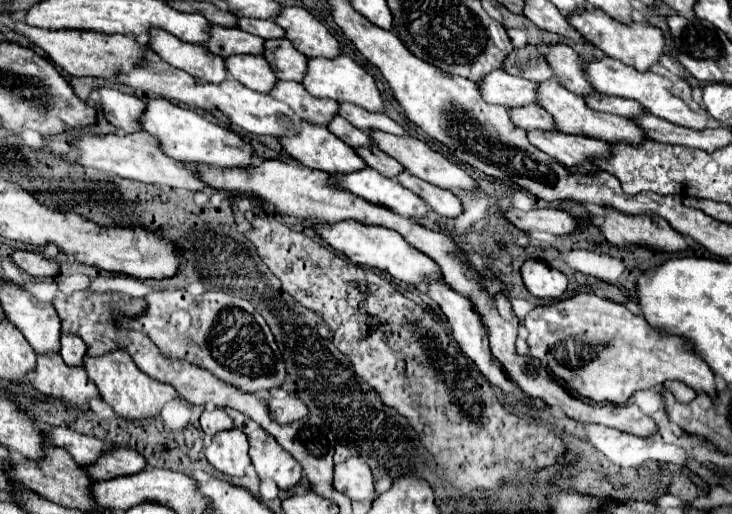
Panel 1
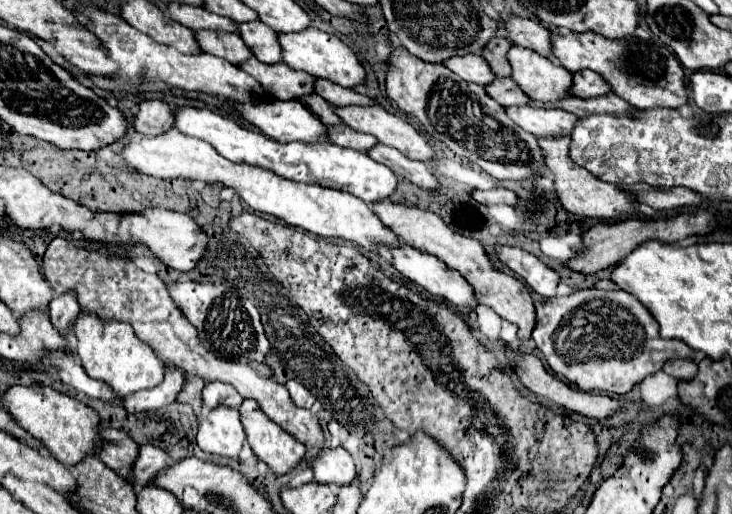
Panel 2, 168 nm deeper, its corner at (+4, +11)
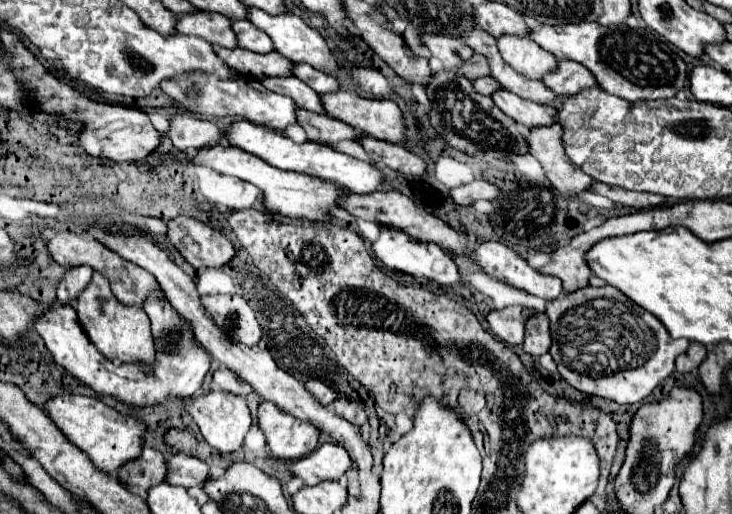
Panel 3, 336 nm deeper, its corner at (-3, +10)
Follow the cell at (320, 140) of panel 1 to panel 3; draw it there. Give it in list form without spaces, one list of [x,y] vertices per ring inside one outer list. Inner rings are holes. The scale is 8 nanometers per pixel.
[[[231,68],[231,78],[227,80],[215,78],[215,74],[203,74],[201,70],[195,70],[191,74],[179,74],[175,78],[167,78],[159,84],[159,88],[169,98],[173,98],[177,106],[189,108],[189,112],[193,114],[215,116],[215,118],[239,116],[253,124],[267,126],[271,130],[285,130],[287,124],[295,124],[295,102],[291,98],[265,90],[261,82],[251,80],[233,68]]]

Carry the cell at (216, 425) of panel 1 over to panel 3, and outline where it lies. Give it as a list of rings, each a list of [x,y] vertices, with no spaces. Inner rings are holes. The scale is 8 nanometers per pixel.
[[[225,366],[217,368],[213,374],[213,384],[221,390],[233,392],[237,396],[247,396],[251,392],[251,386],[247,386],[247,382],[241,382],[241,378],[237,378],[231,370],[227,370]]]

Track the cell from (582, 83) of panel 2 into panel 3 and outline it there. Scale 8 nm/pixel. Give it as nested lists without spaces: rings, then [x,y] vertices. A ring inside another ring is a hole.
[[[557,60],[555,70],[543,76],[541,82],[561,96],[573,96],[579,90],[597,84],[593,74],[583,64],[573,62],[573,60]]]

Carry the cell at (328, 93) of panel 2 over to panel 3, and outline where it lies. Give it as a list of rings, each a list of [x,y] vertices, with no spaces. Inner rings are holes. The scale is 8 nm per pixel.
[[[297,62],[293,64],[293,76],[297,76],[299,80],[303,80],[309,88],[313,88],[317,94],[327,94],[327,92],[335,92],[339,88],[337,80],[325,72],[319,72],[315,70],[313,66],[309,64],[303,64],[303,62]]]

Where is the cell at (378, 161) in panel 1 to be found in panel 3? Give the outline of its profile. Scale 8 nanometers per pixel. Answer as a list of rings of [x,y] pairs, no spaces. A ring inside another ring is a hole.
[[[297,108],[297,122],[307,130],[309,140],[323,140],[327,144],[337,144],[341,140],[357,138],[357,132],[351,126],[327,114],[315,114],[305,108]]]

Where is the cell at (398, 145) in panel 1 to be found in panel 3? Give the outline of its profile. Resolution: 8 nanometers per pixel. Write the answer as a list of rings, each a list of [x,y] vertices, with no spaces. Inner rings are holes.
[[[341,88],[335,94],[325,94],[325,96],[319,96],[319,98],[321,98],[325,112],[331,118],[341,120],[341,122],[353,126],[355,130],[359,130],[367,136],[373,136],[377,140],[387,140],[387,142],[393,142],[393,144],[401,144],[403,138],[405,138],[403,116],[401,116],[399,106],[393,100],[369,100],[369,98],[361,98],[353,92],[341,90]]]

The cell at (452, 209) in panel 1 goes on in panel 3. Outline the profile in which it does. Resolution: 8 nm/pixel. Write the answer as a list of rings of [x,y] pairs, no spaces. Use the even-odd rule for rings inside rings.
[[[361,134],[357,138],[357,142],[365,148],[365,152],[371,156],[371,160],[375,164],[383,164],[391,170],[397,170],[401,174],[415,174],[415,176],[423,176],[425,174],[425,162],[415,156],[413,152],[409,152],[407,148],[399,146],[399,144],[389,144],[383,140],[375,140],[369,138],[365,134]]]

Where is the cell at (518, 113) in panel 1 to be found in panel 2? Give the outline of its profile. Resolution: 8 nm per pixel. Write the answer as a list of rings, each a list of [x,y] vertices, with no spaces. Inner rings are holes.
[[[502,77],[496,79],[494,83],[486,85],[486,93],[498,101],[502,107],[512,107],[512,105],[528,105],[528,101],[532,101],[518,85],[516,81],[512,81],[512,77]]]

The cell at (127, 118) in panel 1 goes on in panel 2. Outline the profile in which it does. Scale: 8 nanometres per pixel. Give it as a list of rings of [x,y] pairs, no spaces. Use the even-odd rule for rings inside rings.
[[[140,101],[134,113],[134,129],[142,135],[158,135],[172,127],[172,113],[164,101]]]

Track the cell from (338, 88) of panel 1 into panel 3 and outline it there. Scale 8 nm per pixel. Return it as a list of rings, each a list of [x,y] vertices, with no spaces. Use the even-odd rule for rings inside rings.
[[[247,8],[247,10],[249,10],[249,14],[247,14],[249,22],[255,24],[259,30],[263,30],[273,40],[273,48],[281,56],[285,56],[291,62],[307,62],[313,68],[323,70],[327,74],[335,74],[337,72],[339,62],[327,50],[327,44],[321,38],[321,34],[317,30],[313,30],[311,26],[307,26],[299,16],[295,16],[295,14],[277,14],[277,16],[271,16],[271,14],[267,14],[267,12],[259,10],[259,8]]]

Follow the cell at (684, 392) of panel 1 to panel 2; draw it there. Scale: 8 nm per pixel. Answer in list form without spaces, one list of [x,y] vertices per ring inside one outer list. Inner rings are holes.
[[[672,359],[672,361],[664,363],[662,371],[678,381],[690,381],[696,375],[698,367],[694,361],[688,361],[688,359]]]

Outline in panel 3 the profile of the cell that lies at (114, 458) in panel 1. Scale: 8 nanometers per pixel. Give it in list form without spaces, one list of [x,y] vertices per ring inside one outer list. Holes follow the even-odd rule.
[[[175,454],[169,462],[167,462],[167,482],[173,486],[183,486],[183,488],[191,488],[191,486],[199,486],[203,488],[205,482],[211,478],[209,466],[195,458],[195,456],[187,456],[187,454]]]

